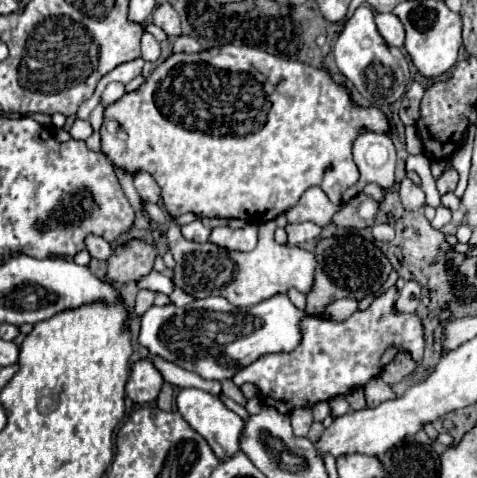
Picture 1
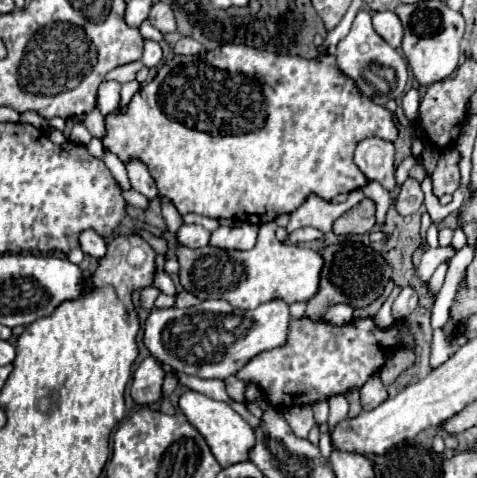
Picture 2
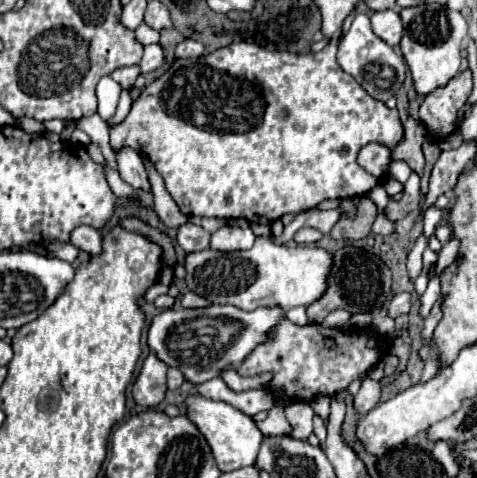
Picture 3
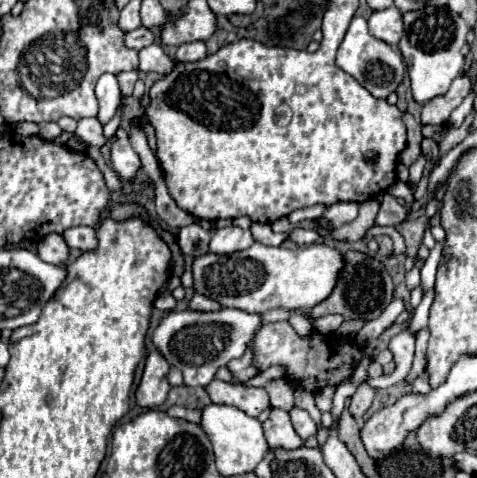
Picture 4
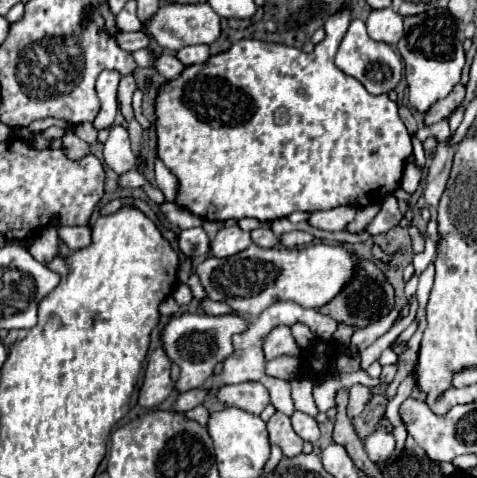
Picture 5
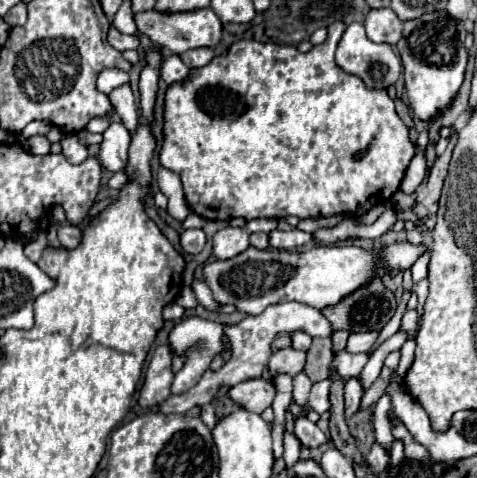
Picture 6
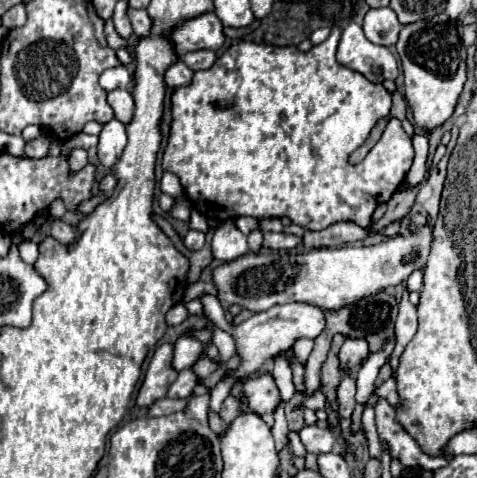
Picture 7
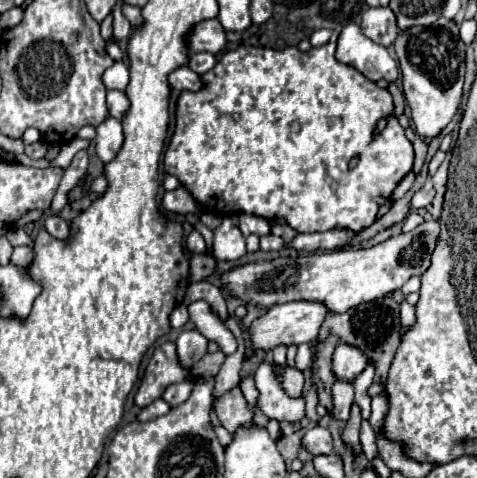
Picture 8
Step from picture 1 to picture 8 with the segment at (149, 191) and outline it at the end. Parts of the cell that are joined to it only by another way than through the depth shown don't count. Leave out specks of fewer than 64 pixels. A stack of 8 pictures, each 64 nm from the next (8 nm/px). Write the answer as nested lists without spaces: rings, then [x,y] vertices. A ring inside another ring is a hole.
[[[108,118],[106,122],[102,122],[96,128],[94,142],[96,142],[96,154],[102,160],[102,164],[112,162],[124,144],[124,132],[120,120]]]

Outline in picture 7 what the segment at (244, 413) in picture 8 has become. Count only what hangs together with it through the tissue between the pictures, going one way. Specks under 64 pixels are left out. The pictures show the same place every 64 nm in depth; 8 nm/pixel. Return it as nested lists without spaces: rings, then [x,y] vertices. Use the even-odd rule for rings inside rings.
[[[228,396],[226,400],[224,400],[224,404],[222,404],[222,412],[220,412],[220,416],[222,416],[222,420],[226,422],[226,424],[230,424],[238,414],[240,414],[240,410],[238,410],[238,400],[236,398],[232,398],[232,396]]]

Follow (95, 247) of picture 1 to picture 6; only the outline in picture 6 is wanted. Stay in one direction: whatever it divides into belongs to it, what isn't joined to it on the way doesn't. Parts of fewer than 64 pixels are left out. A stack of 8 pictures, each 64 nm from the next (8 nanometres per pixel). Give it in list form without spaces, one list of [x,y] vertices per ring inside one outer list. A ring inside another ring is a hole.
[[[62,224],[58,228],[58,238],[62,242],[64,248],[76,248],[80,242],[82,242],[82,228],[78,226],[72,226],[72,224]]]

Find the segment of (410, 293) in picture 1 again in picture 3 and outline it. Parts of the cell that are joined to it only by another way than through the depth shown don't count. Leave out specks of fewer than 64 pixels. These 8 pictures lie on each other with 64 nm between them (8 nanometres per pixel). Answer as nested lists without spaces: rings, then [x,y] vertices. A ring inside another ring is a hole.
[[[400,292],[392,298],[392,304],[388,306],[388,314],[392,318],[398,318],[402,314],[408,314],[410,312],[410,306],[412,306],[412,294],[408,292]]]

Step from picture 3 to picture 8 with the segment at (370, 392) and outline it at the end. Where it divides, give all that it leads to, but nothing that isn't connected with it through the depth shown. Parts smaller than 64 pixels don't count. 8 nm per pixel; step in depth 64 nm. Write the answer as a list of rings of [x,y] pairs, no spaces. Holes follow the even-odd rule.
[[[338,380],[332,386],[332,398],[334,398],[334,408],[332,408],[332,418],[336,420],[348,420],[350,408],[354,404],[354,386],[352,382]]]

